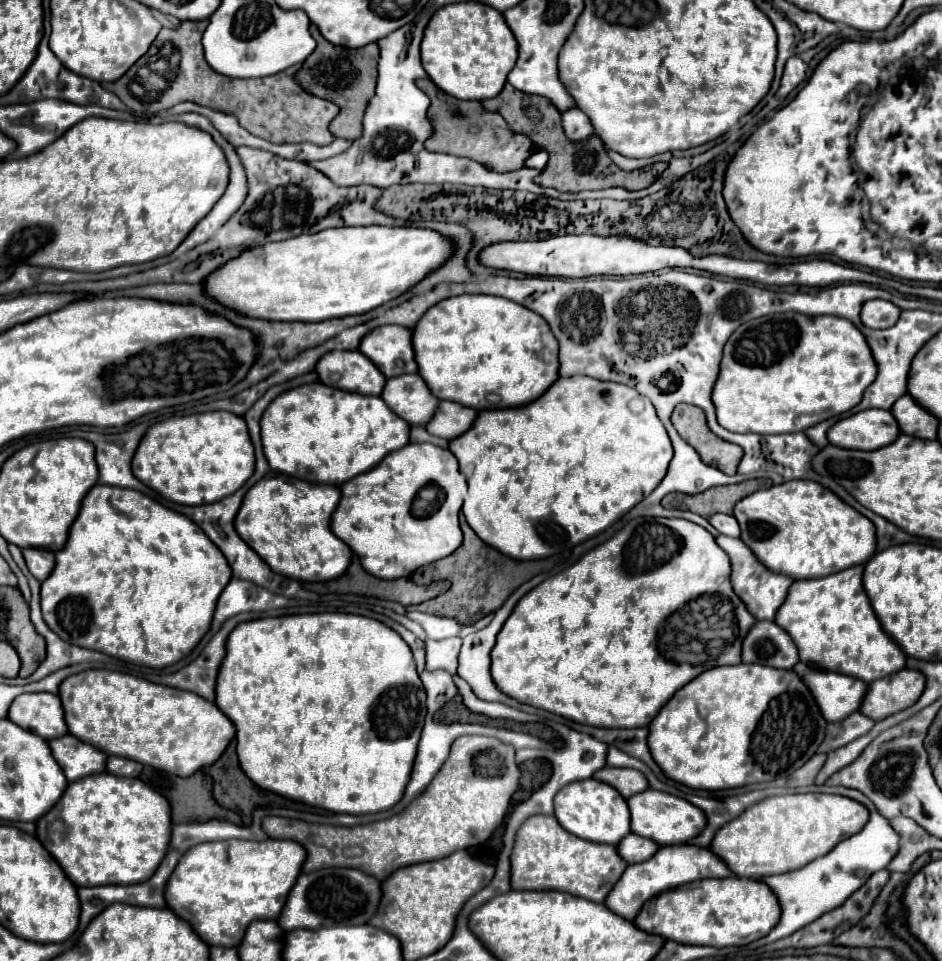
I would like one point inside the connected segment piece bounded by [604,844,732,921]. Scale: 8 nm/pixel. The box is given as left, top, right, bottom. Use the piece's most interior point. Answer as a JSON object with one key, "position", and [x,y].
{"position":[673,865]}

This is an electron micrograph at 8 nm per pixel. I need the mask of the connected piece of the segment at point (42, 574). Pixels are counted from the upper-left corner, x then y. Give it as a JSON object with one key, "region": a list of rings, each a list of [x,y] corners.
{"region":[[[26,548],[22,550],[28,570],[36,576],[38,582],[44,582],[54,568],[54,552],[44,548]]]}

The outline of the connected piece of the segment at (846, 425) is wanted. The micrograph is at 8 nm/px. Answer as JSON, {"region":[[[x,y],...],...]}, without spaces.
{"region":[[[870,408],[838,420],[830,428],[828,440],[830,444],[842,448],[874,450],[894,442],[898,434],[900,428],[888,410]]]}

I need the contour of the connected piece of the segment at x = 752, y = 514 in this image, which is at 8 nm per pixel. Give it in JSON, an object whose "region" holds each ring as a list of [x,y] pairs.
{"region":[[[790,480],[768,490],[758,490],[742,498],[734,506],[734,518],[740,524],[742,542],[754,552],[754,556],[772,572],[792,576],[792,580],[822,578],[856,564],[864,564],[874,556],[876,534],[874,524],[844,504],[834,492],[812,480]]]}

